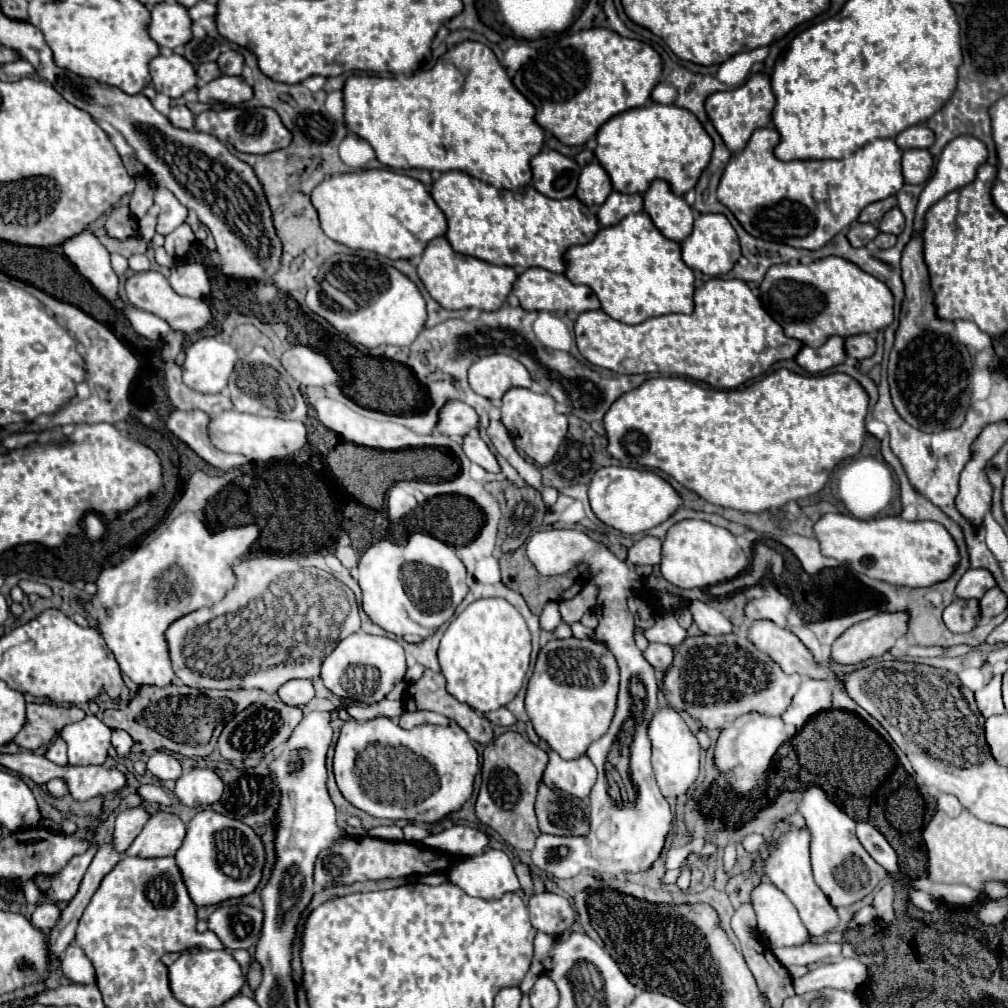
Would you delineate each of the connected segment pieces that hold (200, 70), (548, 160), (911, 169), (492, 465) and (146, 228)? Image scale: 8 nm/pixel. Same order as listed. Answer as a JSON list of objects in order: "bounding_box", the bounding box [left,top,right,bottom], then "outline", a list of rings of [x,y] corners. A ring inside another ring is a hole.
[{"bounding_box":[196,63,220,83],"outline":[[[202,63],[196,67],[196,73],[198,73],[198,79],[204,83],[220,77],[220,69],[216,67],[216,63]]]},{"bounding_box":[532,149,580,199],"outline":[[[544,149],[532,161],[532,187],[546,197],[566,199],[574,195],[580,167],[558,151]]]},{"bounding_box":[902,149,934,185],"outline":[[[926,149],[904,151],[902,155],[902,173],[904,181],[910,185],[920,185],[930,177],[930,169],[934,165],[932,155]]]},{"bounding_box":[462,429,500,473],"outline":[[[472,429],[468,435],[462,437],[462,449],[464,449],[464,453],[466,453],[466,457],[468,457],[470,461],[478,463],[478,465],[484,467],[486,471],[492,471],[492,473],[498,473],[498,471],[500,471],[494,455],[490,453],[488,445],[480,439],[478,431]]]},{"bounding_box":[138,213,156,241],"outline":[[[146,213],[140,221],[138,221],[138,237],[142,237],[144,241],[150,241],[156,233],[156,215],[154,213]]]}]

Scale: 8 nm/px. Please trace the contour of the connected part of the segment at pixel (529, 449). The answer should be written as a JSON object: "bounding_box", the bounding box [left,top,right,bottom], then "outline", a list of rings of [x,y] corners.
{"bounding_box":[502,387,568,467],"outline":[[[512,387],[502,397],[502,423],[508,429],[514,445],[518,451],[522,451],[526,457],[530,457],[538,467],[548,465],[562,445],[568,429],[566,415],[556,411],[556,401],[548,393],[534,393],[530,389]]]}

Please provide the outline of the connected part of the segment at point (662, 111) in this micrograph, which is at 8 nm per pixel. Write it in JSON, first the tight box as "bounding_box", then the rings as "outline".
{"bounding_box":[594,103,712,195],"outline":[[[648,103],[614,115],[600,127],[596,141],[594,157],[608,171],[612,187],[626,195],[642,195],[654,179],[670,183],[672,193],[684,195],[696,185],[712,153],[710,135],[688,109],[660,103]]]}

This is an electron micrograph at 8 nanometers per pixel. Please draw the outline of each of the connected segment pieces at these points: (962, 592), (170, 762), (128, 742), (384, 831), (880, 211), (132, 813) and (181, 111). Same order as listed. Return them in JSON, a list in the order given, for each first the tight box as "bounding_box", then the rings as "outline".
[{"bounding_box":[956,569,996,599],"outline":[[[968,569],[956,585],[956,597],[960,599],[980,599],[988,589],[996,587],[990,571]]]},{"bounding_box":[146,751,182,781],"outline":[[[158,751],[154,753],[148,761],[146,761],[146,767],[152,775],[156,775],[160,781],[166,781],[166,779],[178,779],[182,775],[182,767],[180,767],[180,761],[174,757],[174,755],[168,755],[164,751]]]},{"bounding_box":[112,731,132,757],"outline":[[[112,731],[112,747],[120,757],[128,755],[132,747],[132,737],[126,731]]]},{"bounding_box":[368,825,404,841],"outline":[[[382,825],[382,827],[374,827],[368,831],[370,837],[380,837],[380,839],[388,839],[388,841],[402,841],[404,833],[400,827],[396,825]]]},{"bounding_box":[858,197,896,225],"outline":[[[888,197],[888,199],[882,199],[882,201],[876,201],[876,203],[870,203],[868,207],[862,209],[862,213],[858,215],[858,223],[870,223],[870,225],[876,225],[880,221],[880,217],[892,209],[896,205],[896,199],[894,197]]]},{"bounding_box":[112,805,150,851],"outline":[[[142,805],[122,811],[116,817],[116,829],[114,829],[114,837],[112,837],[112,839],[116,839],[116,849],[126,851],[130,847],[130,843],[142,831],[142,827],[148,823],[148,819],[150,819],[150,813]]]},{"bounding_box":[166,105,194,131],"outline":[[[174,105],[166,117],[178,129],[188,129],[188,131],[194,129],[194,115],[188,111],[186,105]]]}]

